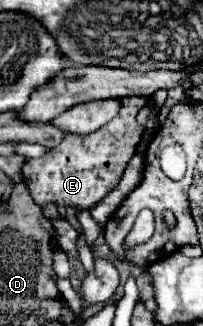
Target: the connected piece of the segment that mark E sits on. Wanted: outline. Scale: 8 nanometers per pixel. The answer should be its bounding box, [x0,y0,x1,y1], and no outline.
[23,96,147,210]

